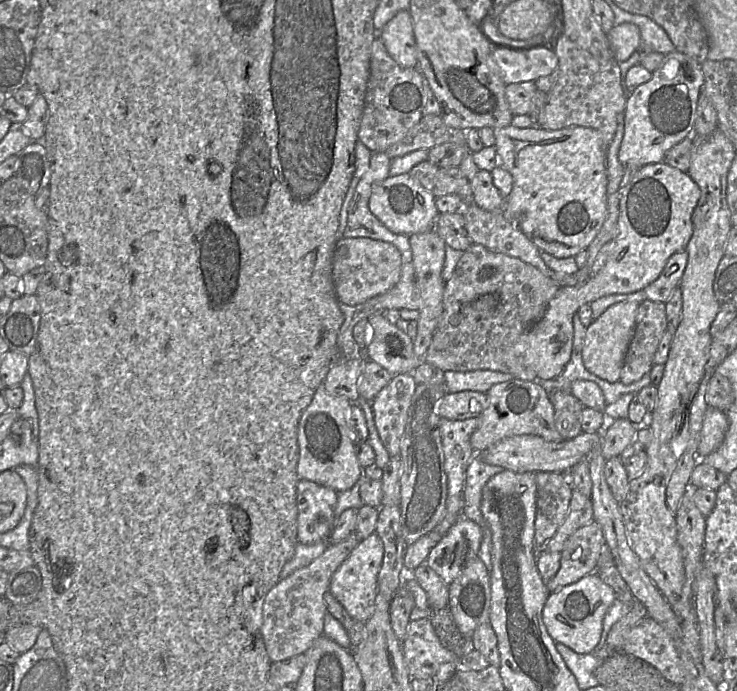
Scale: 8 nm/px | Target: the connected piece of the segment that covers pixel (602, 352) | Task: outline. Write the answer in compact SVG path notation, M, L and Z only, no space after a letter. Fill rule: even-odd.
M629 301L617 302L609 306L586 328L582 361L590 373L611 383L619 382L624 359L635 330L638 305Z

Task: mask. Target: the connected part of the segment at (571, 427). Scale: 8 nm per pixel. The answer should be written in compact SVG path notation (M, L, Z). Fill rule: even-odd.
M554 390L548 398L554 408L555 425L563 440L570 440L582 432L581 412L584 405L569 392Z

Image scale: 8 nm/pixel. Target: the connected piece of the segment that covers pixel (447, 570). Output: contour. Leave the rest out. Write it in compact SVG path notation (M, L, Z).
M461 515L432 548L426 563L449 585L467 565L479 557L482 538L481 527Z

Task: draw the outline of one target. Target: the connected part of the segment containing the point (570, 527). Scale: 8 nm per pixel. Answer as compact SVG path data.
M572 487L568 512L557 531L543 544L535 545L536 555L546 552L561 552L568 538L580 527L593 521L591 497L583 495Z

